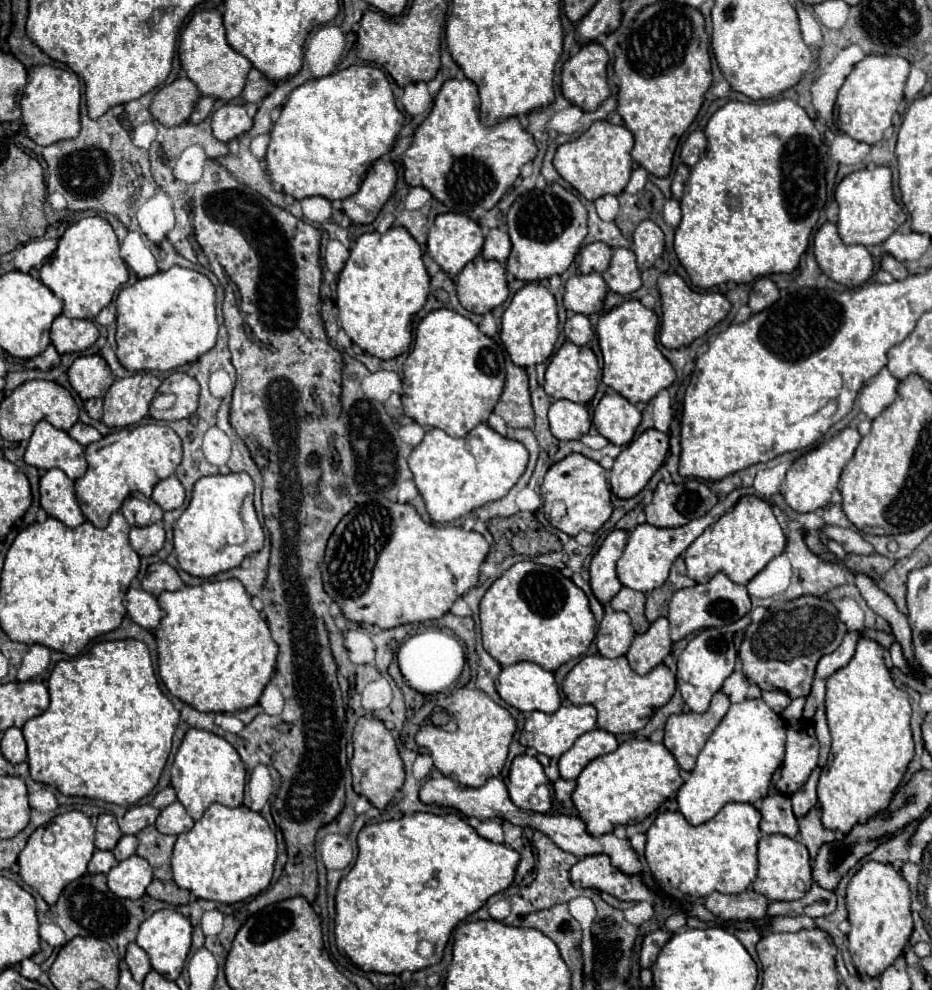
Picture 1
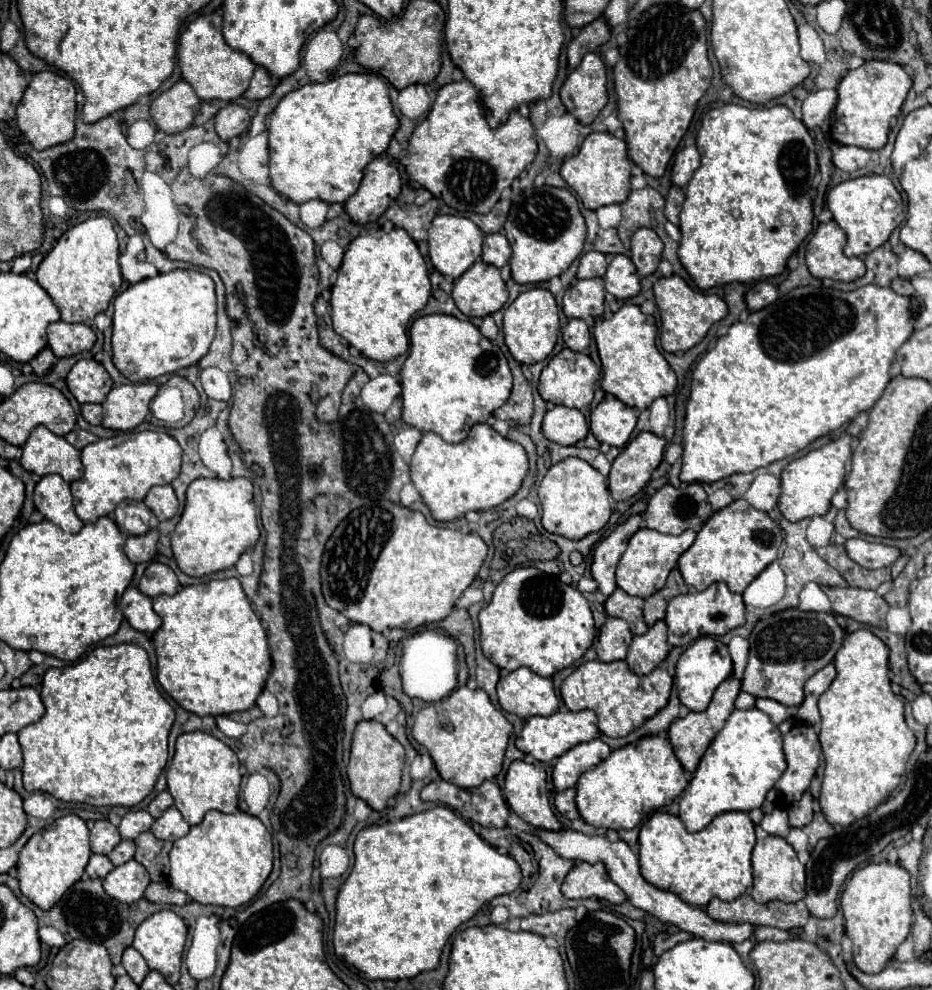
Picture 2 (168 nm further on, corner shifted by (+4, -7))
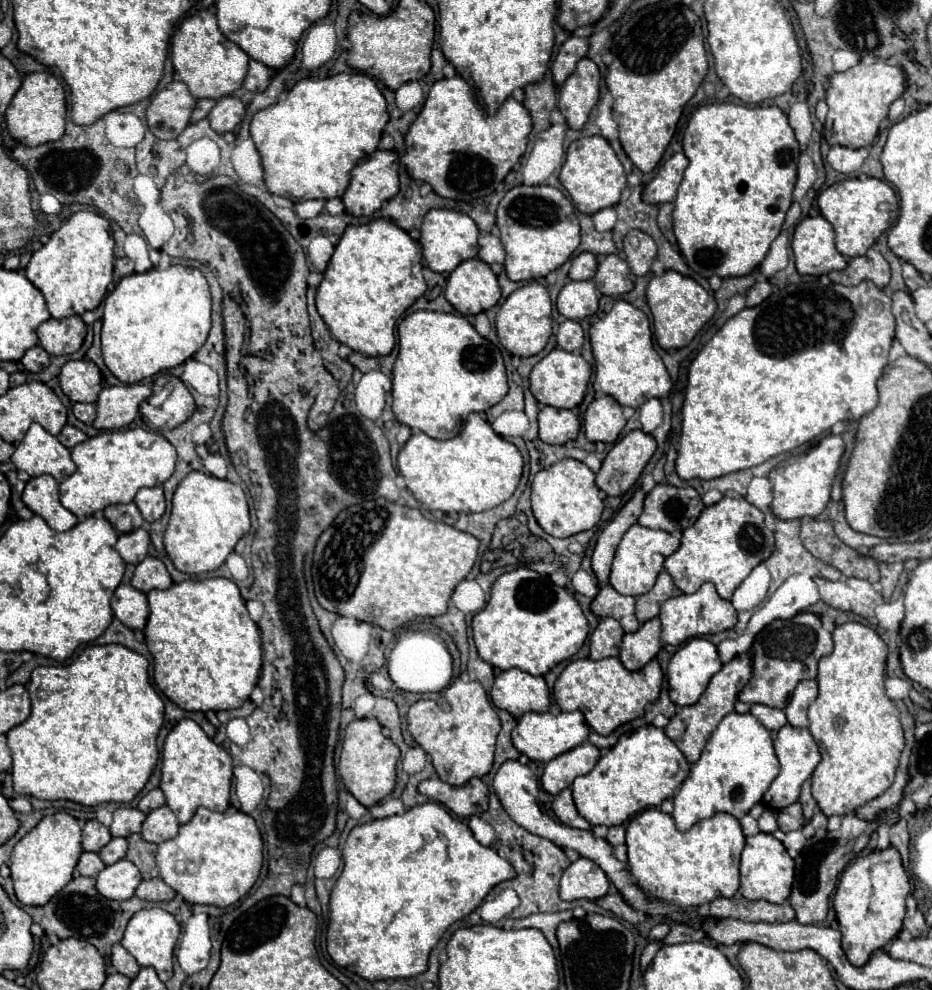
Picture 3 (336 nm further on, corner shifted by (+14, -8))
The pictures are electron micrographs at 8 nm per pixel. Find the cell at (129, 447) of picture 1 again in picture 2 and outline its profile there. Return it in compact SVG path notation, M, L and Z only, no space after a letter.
M124 431L86 445L80 458L84 467L82 479L70 486L74 511L84 523L94 523L104 515L112 515L120 501L142 501L154 485L172 483L180 473L182 449L166 431Z

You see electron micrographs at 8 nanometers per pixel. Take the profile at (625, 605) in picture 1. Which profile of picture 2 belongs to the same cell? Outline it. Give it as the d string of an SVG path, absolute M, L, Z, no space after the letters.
M616 589L604 603L606 613L610 617L626 619L634 635L644 635L648 631L648 625L644 623L644 617L642 617L642 605L644 605L642 597L632 597L622 589Z

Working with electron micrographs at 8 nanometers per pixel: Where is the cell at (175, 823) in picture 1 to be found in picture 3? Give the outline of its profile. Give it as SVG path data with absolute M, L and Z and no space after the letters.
M160 806L146 816L140 834L146 842L160 844L164 840L174 838L178 834L178 828L180 824L176 820L176 814L168 806Z

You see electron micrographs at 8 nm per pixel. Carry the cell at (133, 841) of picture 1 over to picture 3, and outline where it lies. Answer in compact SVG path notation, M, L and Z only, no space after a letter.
M112 838L98 854L104 860L104 864L114 864L126 856L126 850L128 850L126 838Z

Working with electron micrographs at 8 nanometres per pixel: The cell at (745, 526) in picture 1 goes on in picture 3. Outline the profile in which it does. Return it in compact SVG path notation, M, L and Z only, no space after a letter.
M724 496L718 504L704 508L698 520L684 530L680 548L664 562L674 584L684 592L696 592L704 582L712 582L720 598L730 600L744 578L772 554L774 534L764 524L764 514L744 498Z

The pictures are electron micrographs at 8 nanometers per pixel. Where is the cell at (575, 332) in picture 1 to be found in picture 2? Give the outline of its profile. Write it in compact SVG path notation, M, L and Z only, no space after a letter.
M570 319L562 337L572 351L584 351L590 345L590 331L582 319Z

